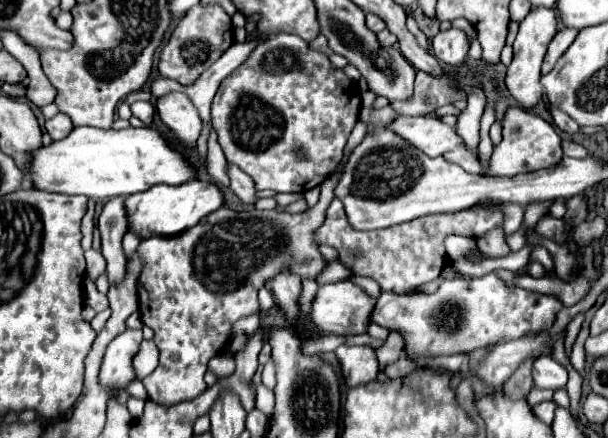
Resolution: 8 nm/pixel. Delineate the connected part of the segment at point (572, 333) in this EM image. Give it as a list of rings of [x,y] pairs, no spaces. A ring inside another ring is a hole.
[[[580,313],[566,327],[567,333],[564,346],[568,358],[570,357],[572,346],[578,336],[583,321],[584,321],[584,313]]]

